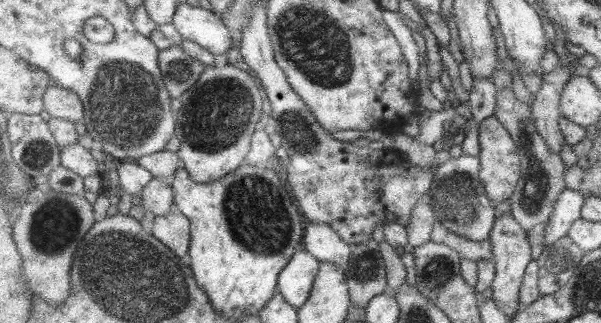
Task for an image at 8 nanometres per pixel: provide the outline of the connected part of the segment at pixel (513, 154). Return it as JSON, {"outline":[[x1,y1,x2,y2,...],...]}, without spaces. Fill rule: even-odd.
{"outline":[[494,115,480,123,479,142,481,147,479,156,482,159,480,178,485,184,486,192,494,203,507,202,514,195,523,175,518,145,503,122]]}

